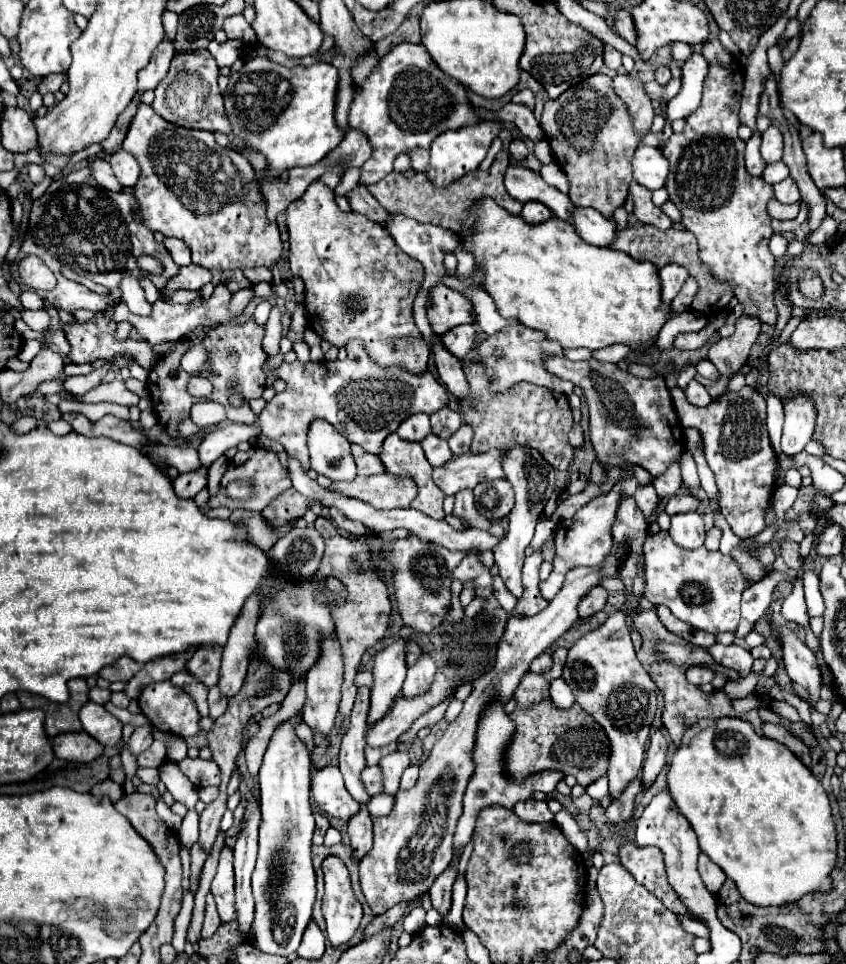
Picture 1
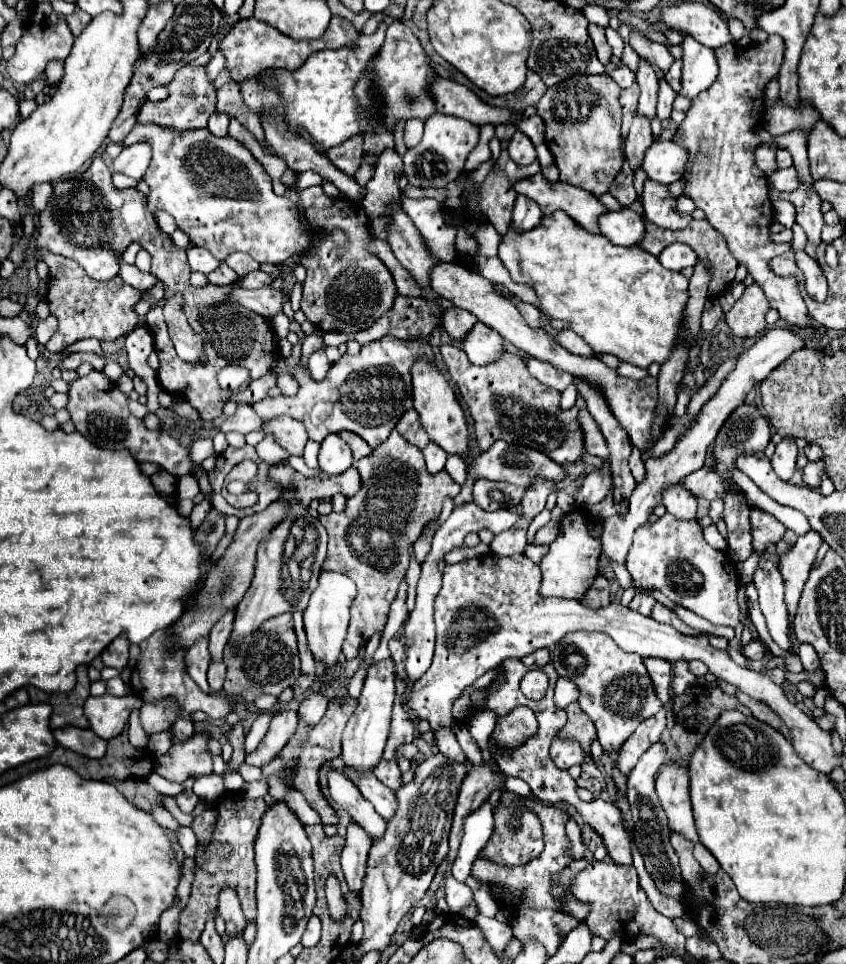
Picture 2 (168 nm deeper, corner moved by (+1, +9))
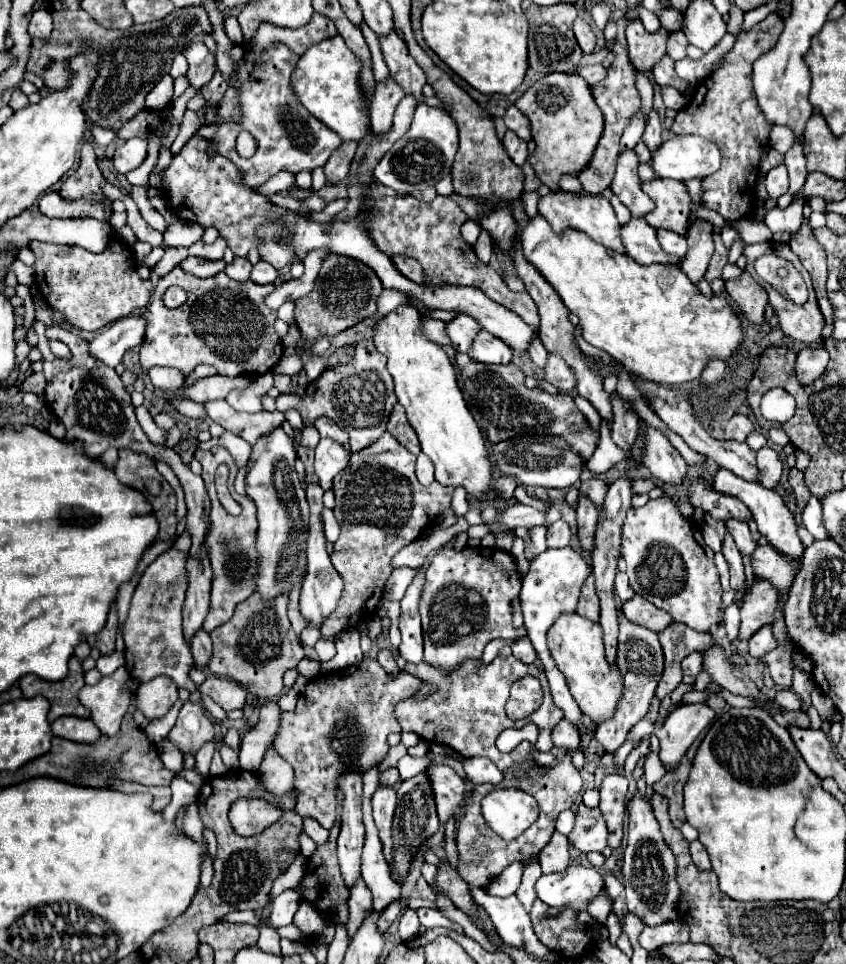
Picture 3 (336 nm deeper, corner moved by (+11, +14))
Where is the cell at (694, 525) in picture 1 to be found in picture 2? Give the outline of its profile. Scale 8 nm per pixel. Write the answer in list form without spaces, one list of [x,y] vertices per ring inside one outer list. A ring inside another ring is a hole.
[[[674,485],[674,489],[666,489],[662,503],[668,513],[680,521],[696,519],[696,499],[686,489],[680,489],[680,485]]]

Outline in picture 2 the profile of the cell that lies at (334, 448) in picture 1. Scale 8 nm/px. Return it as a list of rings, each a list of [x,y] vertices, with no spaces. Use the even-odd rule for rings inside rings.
[[[330,433],[320,443],[318,463],[320,463],[320,469],[330,475],[344,473],[344,469],[352,467],[352,451],[338,433]]]

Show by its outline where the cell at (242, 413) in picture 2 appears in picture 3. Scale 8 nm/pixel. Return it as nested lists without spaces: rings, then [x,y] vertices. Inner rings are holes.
[[[266,372],[262,376],[256,376],[256,380],[244,388],[244,390],[232,390],[228,396],[226,396],[226,402],[240,410],[240,412],[262,412],[262,396],[268,394],[268,390],[272,388],[272,372]]]

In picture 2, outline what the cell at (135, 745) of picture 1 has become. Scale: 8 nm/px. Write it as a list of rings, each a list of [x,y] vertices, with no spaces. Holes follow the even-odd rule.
[[[160,701],[156,705],[140,707],[140,723],[148,735],[166,731],[178,719],[178,709],[174,701]]]

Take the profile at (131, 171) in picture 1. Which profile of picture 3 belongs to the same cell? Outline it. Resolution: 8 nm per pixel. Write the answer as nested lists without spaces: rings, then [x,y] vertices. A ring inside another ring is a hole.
[[[130,138],[122,144],[118,144],[116,154],[112,158],[112,164],[118,172],[126,174],[126,172],[138,168],[144,160],[146,160],[146,140]]]

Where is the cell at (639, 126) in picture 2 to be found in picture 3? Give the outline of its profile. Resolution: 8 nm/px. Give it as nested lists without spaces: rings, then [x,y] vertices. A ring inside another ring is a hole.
[[[624,152],[618,158],[616,174],[612,178],[610,190],[620,198],[620,202],[632,212],[634,218],[644,218],[650,210],[654,210],[654,202],[642,192],[638,178],[638,158],[636,152]]]

